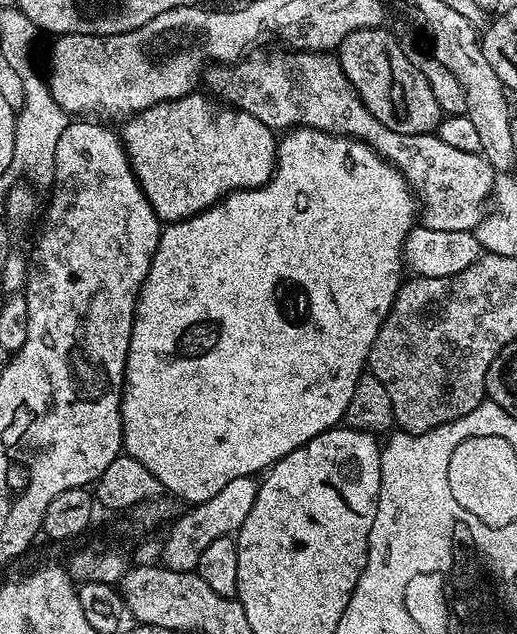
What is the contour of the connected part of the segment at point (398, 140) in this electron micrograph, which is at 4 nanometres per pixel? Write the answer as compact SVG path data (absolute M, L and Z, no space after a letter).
M288 52L290 54L276 56L272 66L260 66L260 74L228 74L224 82L216 82L228 99L232 101L229 106L237 110L245 110L250 116L262 120L274 132L288 132L293 128L306 130L321 130L324 134L343 134L350 138L371 146L386 162L391 162L404 181L414 191L419 205L422 207L423 225L434 228L438 232L462 232L463 230L475 231L484 217L486 210L480 205L489 201L492 185L495 184L498 174L493 170L480 152L459 150L447 145L443 137L436 138L435 133L430 134L399 134L384 126L375 116L368 111L366 104L349 86L340 71L339 61L326 52Z

